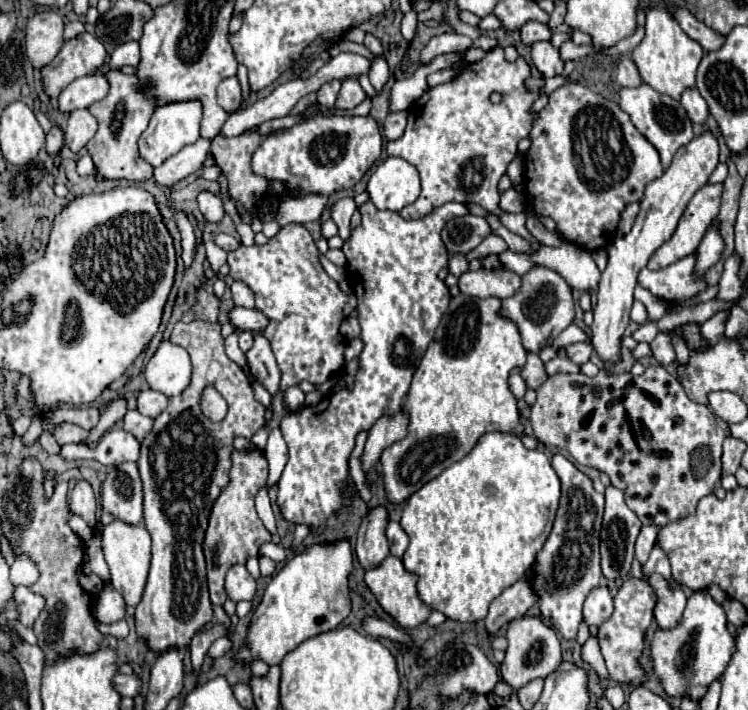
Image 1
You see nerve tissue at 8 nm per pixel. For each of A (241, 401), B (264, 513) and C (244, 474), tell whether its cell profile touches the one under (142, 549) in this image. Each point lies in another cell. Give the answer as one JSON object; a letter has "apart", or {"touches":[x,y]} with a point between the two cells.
{"A":{"touches":[150,562]},"B":"apart","C":"apart"}

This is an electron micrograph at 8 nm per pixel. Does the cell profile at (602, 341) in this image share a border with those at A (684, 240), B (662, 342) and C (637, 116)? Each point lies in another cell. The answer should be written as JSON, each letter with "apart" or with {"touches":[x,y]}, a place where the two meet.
{"A":{"touches":[675,227]},"B":"apart","C":{"touches":[677,151]}}

